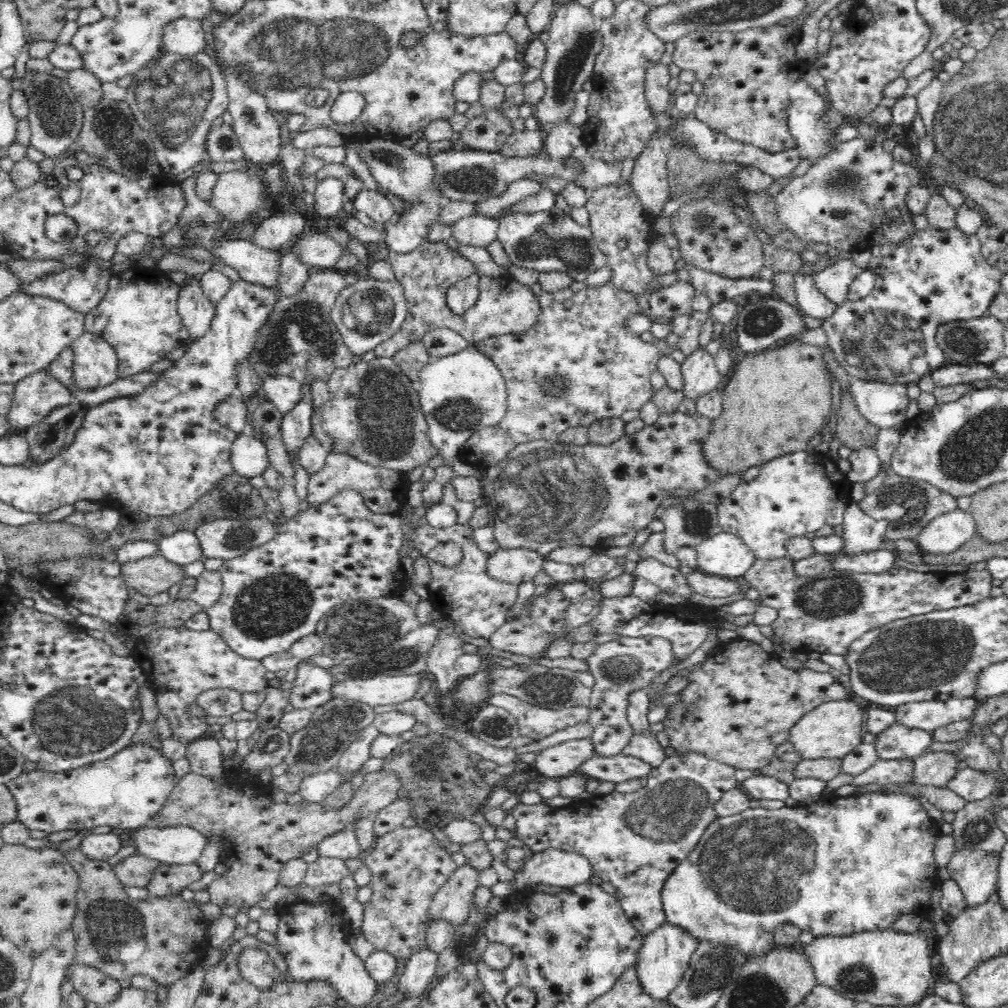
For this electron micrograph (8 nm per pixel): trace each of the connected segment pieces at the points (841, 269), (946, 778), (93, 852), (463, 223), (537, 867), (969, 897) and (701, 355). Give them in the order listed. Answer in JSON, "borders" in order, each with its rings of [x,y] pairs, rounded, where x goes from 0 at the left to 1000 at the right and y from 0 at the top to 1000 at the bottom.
{"borders":[[[[844,257],[824,260],[818,268],[807,271],[807,275],[817,294],[833,304],[841,298],[843,283],[854,267]]],[[[917,746],[906,753],[906,771],[912,779],[938,781],[950,768],[951,756],[951,752],[944,746]]],[[[111,824],[105,827],[89,827],[80,833],[77,843],[91,854],[106,854],[115,849],[124,838],[119,825]]],[[[462,214],[448,222],[450,236],[459,244],[483,246],[493,238],[495,217],[482,214]]],[[[542,842],[538,845],[529,846],[527,852],[512,865],[511,874],[497,875],[494,874],[490,879],[486,880],[488,889],[504,890],[510,887],[508,883],[514,881],[515,884],[522,884],[522,877],[526,875],[538,875],[538,877],[546,877],[546,879],[556,879],[556,881],[567,881],[582,876],[587,871],[587,856],[572,845],[560,845],[554,842]]],[[[974,842],[948,844],[939,863],[955,885],[960,902],[976,897],[989,883],[990,847],[984,850]]],[[[698,344],[690,346],[676,361],[678,371],[677,391],[688,398],[705,387],[712,386],[716,372],[712,367],[709,355]]]]}

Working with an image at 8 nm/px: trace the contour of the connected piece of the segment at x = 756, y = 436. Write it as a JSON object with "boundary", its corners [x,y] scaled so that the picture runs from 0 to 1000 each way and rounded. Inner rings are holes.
{"boundary":[[[792,333],[790,337],[783,339],[779,343],[769,342],[752,351],[740,351],[738,356],[731,361],[723,379],[716,385],[715,392],[717,395],[718,409],[707,417],[706,427],[698,439],[700,457],[702,457],[704,463],[708,463],[712,469],[716,471],[730,469],[737,470],[742,464],[746,464],[746,462],[756,462],[758,459],[764,458],[764,456],[768,456],[768,454],[772,454],[772,452],[778,452],[780,449],[800,447],[801,442],[803,441],[802,438],[806,437],[806,434],[809,431],[814,431],[816,425],[821,423],[825,409],[823,401],[825,401],[825,375],[827,373],[817,358],[817,344],[800,341],[795,337],[796,334],[798,333]]]}

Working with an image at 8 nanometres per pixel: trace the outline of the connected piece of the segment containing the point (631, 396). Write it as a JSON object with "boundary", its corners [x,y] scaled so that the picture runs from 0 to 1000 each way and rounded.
{"boundary":[[[607,281],[597,282],[597,284],[591,284],[591,286],[581,284],[580,287],[572,289],[568,292],[568,295],[561,300],[550,298],[545,305],[537,307],[537,311],[534,313],[533,321],[530,321],[530,324],[522,327],[522,329],[518,329],[517,331],[488,333],[487,335],[478,337],[476,340],[471,341],[469,344],[474,347],[474,349],[477,349],[484,355],[488,356],[500,374],[504,390],[503,408],[500,415],[498,415],[493,422],[482,424],[481,426],[474,427],[474,429],[470,429],[458,443],[458,456],[471,465],[478,466],[495,460],[495,458],[500,456],[506,450],[506,447],[509,447],[514,441],[534,436],[550,438],[554,435],[557,429],[563,427],[565,424],[585,424],[587,420],[592,419],[593,417],[598,417],[599,415],[615,415],[621,407],[635,407],[639,401],[646,397],[647,392],[650,390],[645,381],[645,374],[648,369],[652,368],[653,358],[658,354],[658,351],[650,340],[640,339],[637,337],[636,331],[626,329],[620,322],[625,314],[638,312],[639,307],[641,306],[635,297],[631,296],[625,290],[611,286]]]}

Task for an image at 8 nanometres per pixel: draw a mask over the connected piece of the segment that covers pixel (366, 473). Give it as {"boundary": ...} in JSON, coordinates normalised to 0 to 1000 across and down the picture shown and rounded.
{"boundary":[[[325,449],[322,462],[316,468],[307,471],[305,496],[308,501],[321,500],[343,485],[355,487],[363,502],[373,510],[396,511],[404,499],[405,482],[401,480],[395,467],[373,464],[349,451]]]}

